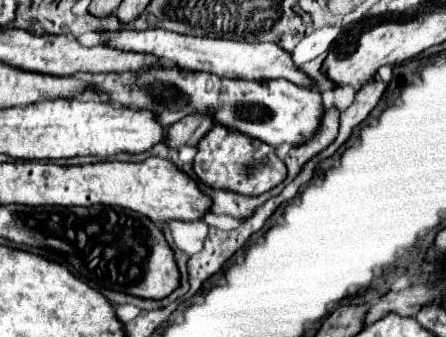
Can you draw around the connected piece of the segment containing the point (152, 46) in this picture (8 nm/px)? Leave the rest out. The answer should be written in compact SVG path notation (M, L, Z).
M145 29L145 31L97 31L103 45L119 49L119 51L133 51L133 53L145 53L153 55L163 65L177 65L185 69L197 69L207 71L219 77L229 79L255 79L255 81L267 81L267 79L287 79L301 87L311 87L313 81L303 75L291 61L291 55L277 47L275 43L245 43L245 41L231 41L231 39L211 39L211 37L191 37L191 35L179 35L163 29Z

